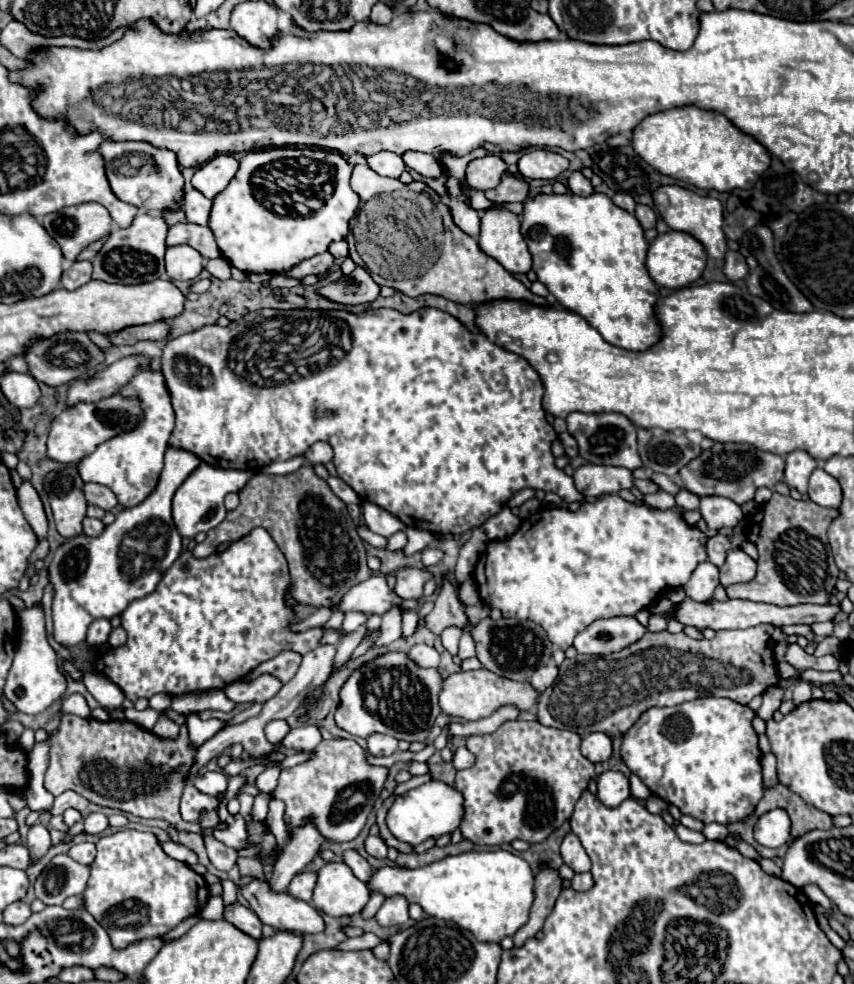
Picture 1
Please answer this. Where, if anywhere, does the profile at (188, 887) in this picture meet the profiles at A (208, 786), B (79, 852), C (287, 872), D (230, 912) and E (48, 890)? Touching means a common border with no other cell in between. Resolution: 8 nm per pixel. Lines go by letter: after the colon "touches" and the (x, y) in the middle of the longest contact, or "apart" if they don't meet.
A: apart
B: touches (95, 855)
C: apart
D: apart
E: touches (88, 880)

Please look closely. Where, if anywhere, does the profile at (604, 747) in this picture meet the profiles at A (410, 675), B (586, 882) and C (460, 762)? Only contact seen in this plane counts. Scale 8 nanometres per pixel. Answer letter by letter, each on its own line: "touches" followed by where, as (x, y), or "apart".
A: apart
B: apart
C: apart

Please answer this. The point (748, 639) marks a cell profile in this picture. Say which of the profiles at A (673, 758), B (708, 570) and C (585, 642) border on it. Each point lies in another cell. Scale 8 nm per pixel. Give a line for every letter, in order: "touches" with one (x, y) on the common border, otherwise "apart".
A: touches (685, 702)
B: apart
C: touches (615, 652)

